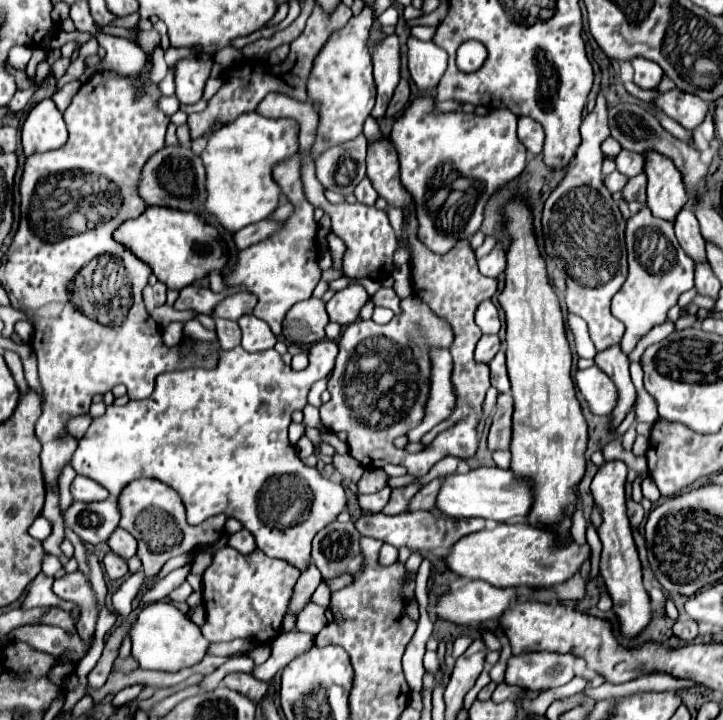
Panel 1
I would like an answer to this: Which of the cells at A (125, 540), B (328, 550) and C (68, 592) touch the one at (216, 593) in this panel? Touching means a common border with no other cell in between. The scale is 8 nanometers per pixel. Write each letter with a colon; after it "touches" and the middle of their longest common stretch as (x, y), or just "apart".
A: apart
B: apart
C: apart

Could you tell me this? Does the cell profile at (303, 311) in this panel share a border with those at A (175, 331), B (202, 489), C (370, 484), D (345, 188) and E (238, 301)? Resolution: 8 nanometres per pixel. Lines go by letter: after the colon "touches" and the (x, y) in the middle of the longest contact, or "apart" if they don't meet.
A: apart
B: touches (316, 341)
C: apart
D: apart
E: apart

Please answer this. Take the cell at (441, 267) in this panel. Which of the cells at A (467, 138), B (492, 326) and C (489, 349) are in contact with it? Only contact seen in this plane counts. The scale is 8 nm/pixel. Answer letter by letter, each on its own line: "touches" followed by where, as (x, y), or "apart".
A: touches (427, 246)
B: touches (474, 315)
C: touches (474, 351)

